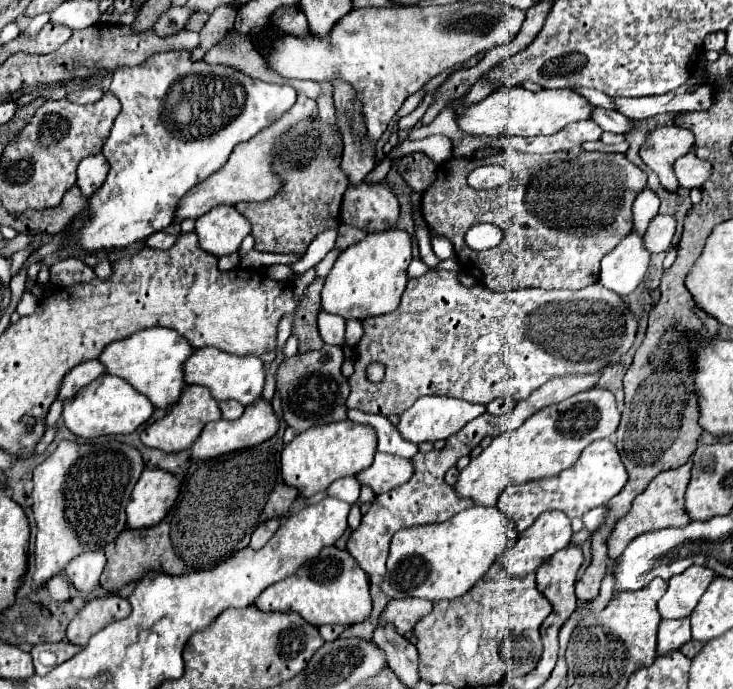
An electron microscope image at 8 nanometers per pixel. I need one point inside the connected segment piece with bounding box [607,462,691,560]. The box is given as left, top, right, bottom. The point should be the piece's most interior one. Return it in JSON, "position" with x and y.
{"position":[662,505]}

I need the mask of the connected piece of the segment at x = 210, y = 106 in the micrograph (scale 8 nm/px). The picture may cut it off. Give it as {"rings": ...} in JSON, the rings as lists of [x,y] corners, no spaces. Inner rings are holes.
{"rings":[[[163,52],[133,68],[117,68],[111,92],[121,102],[121,114],[103,144],[103,156],[109,158],[111,164],[109,180],[105,180],[105,184],[93,194],[89,204],[91,218],[73,236],[73,242],[87,252],[125,248],[171,226],[179,200],[195,184],[217,172],[237,144],[251,140],[263,128],[279,120],[297,98],[291,86],[253,80],[229,66],[211,66],[203,60],[191,62],[189,52]]]}

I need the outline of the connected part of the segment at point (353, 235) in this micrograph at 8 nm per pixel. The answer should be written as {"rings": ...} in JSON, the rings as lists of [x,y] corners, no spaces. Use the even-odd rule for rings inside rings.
{"rings":[[[341,224],[335,248],[337,248],[339,252],[343,252],[343,250],[347,250],[351,244],[357,244],[357,242],[361,242],[365,236],[367,236],[367,234],[365,234],[363,230],[359,230],[359,228],[353,228],[353,226],[347,226],[347,224]]]}

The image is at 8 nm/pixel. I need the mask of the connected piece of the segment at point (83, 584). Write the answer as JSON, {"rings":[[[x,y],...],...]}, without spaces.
{"rings":[[[101,550],[85,552],[67,564],[65,576],[79,592],[91,592],[99,586],[99,576],[103,568],[105,568],[105,554]]]}

